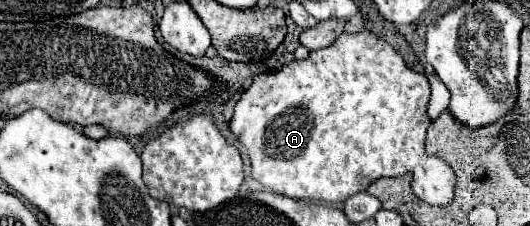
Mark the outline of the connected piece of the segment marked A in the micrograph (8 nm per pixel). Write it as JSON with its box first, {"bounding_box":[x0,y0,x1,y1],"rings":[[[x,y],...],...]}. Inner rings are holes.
{"bounding_box":[229,31,455,205],"rings":[[[361,31],[355,35],[339,35],[337,41],[333,41],[329,47],[325,49],[317,49],[311,51],[307,59],[303,61],[291,61],[287,65],[283,65],[279,71],[275,71],[273,75],[255,75],[251,85],[243,91],[241,99],[235,105],[235,113],[229,121],[231,125],[231,133],[235,137],[241,139],[241,143],[245,145],[249,157],[251,157],[251,165],[253,165],[253,179],[257,179],[263,187],[273,189],[275,193],[281,193],[285,197],[293,197],[293,199],[315,199],[315,201],[325,201],[325,203],[343,203],[345,199],[349,199],[351,195],[359,193],[359,191],[367,191],[367,187],[379,179],[379,177],[399,177],[403,173],[413,173],[413,182],[411,184],[413,193],[419,197],[421,201],[430,205],[449,205],[453,201],[455,195],[455,171],[439,157],[431,157],[425,153],[425,133],[427,127],[431,125],[431,121],[427,119],[427,103],[429,103],[429,81],[423,73],[417,73],[413,69],[409,69],[403,61],[403,57],[383,39],[379,39],[375,33],[371,31]]]}

